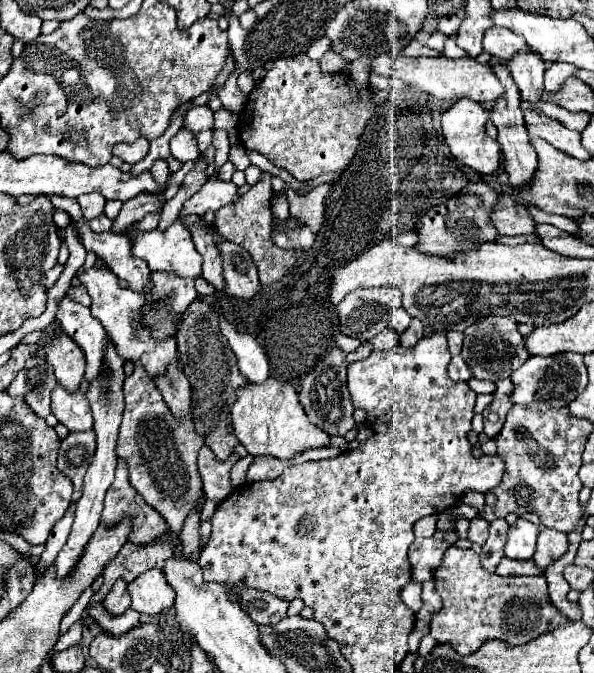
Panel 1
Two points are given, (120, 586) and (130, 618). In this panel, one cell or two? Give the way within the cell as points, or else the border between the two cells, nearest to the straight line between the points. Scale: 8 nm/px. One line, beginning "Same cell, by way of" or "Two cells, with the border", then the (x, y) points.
Two cells, with the border (102, 603), (104, 605), (104, 608), (114, 616), (124, 614), (124, 612), (126, 612), (126, 610), (128, 610), (128, 608), (130, 607)

